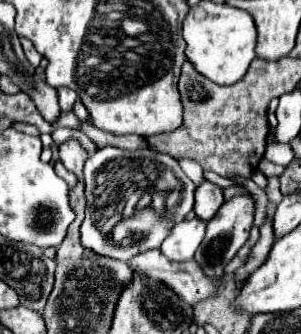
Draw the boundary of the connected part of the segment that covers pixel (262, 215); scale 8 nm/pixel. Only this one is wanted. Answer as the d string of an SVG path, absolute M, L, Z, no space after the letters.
M232 176L232 180L240 186L244 186L253 198L256 200L254 212L254 225L258 228L262 226L267 216L271 216L276 211L277 205L271 202L264 189L258 188L250 178L242 178L242 176Z

